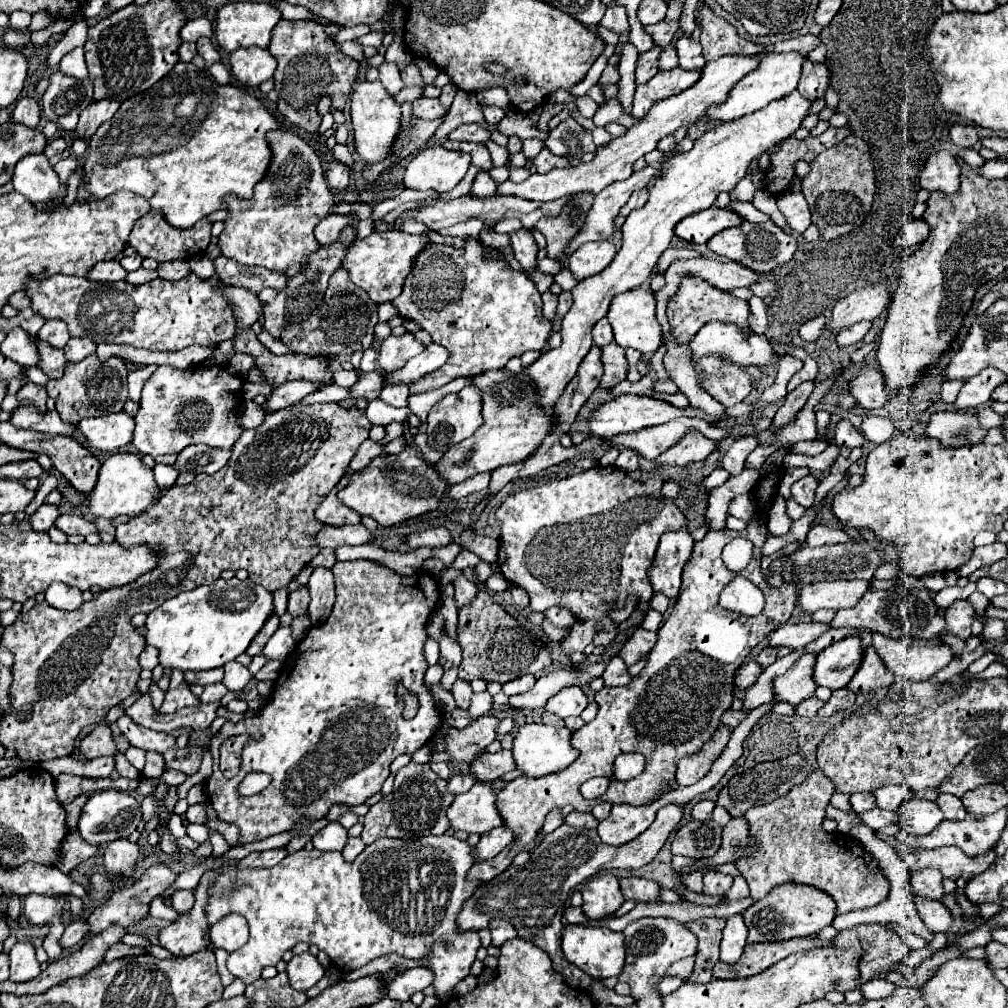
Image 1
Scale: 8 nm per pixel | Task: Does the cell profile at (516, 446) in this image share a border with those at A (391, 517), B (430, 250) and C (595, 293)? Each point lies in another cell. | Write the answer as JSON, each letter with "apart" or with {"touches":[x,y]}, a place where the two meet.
{"A":{"touches":[440,477]},"B":{"touches":[487,371]},"C":{"touches":[536,392]}}

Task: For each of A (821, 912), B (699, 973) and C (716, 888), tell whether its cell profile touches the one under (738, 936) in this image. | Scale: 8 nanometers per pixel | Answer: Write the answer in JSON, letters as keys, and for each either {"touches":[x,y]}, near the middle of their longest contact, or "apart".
{"A":{"touches":[746,927]},"B":{"touches":[720,938]},"C":"apart"}

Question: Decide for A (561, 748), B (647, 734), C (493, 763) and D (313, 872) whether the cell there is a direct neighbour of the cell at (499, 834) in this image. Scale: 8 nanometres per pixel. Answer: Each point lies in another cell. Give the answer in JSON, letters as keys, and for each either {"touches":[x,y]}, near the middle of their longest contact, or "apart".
{"A":"apart","B":{"touches":[501,849]},"C":"apart","D":{"touches":[472,855]}}

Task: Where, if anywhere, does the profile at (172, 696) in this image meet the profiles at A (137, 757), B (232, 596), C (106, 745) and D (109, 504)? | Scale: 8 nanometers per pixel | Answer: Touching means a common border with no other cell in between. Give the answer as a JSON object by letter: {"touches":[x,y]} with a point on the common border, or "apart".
{"A":"apart","B":{"touches":[178,669]},"C":"apart","D":"apart"}

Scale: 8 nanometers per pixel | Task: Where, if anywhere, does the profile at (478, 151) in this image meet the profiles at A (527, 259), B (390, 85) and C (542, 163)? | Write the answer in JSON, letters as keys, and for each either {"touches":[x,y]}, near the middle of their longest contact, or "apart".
{"A":"apart","B":"apart","C":"apart"}

